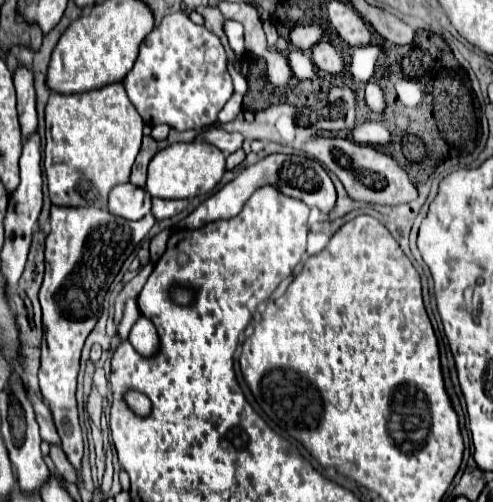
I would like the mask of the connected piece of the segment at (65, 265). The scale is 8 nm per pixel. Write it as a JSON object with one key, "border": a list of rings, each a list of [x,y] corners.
{"border":[[[51,208],[51,232],[45,238],[45,278],[39,290],[39,302],[43,310],[45,342],[41,348],[41,368],[39,386],[43,400],[47,402],[57,434],[61,438],[61,448],[67,460],[77,470],[81,484],[81,462],[84,455],[81,426],[77,420],[75,386],[79,372],[79,356],[85,338],[97,324],[101,316],[103,298],[109,284],[121,270],[127,256],[153,228],[155,216],[147,214],[143,220],[131,222],[117,218],[99,208]]]}

